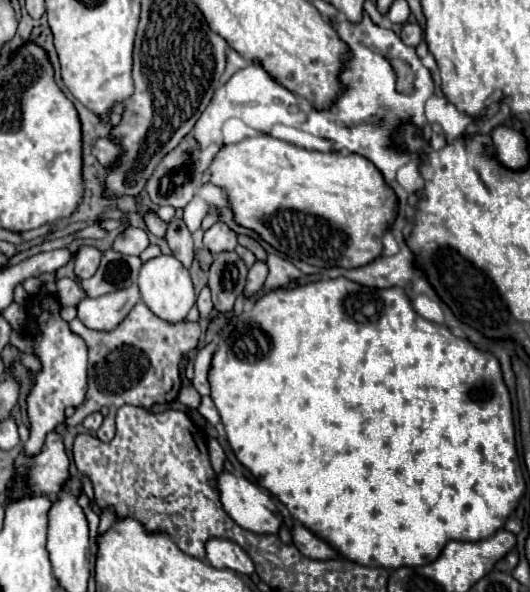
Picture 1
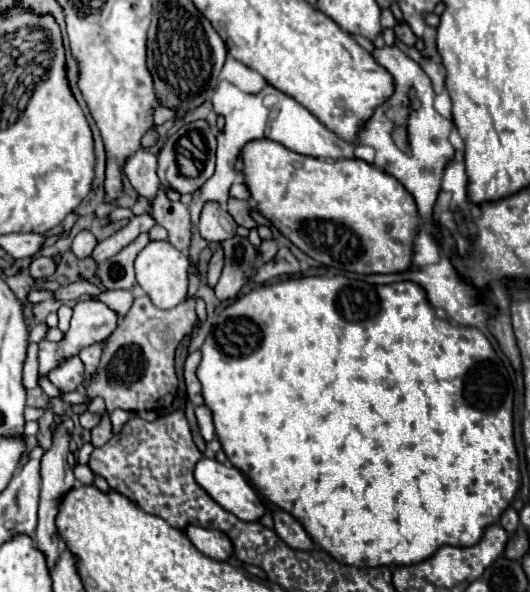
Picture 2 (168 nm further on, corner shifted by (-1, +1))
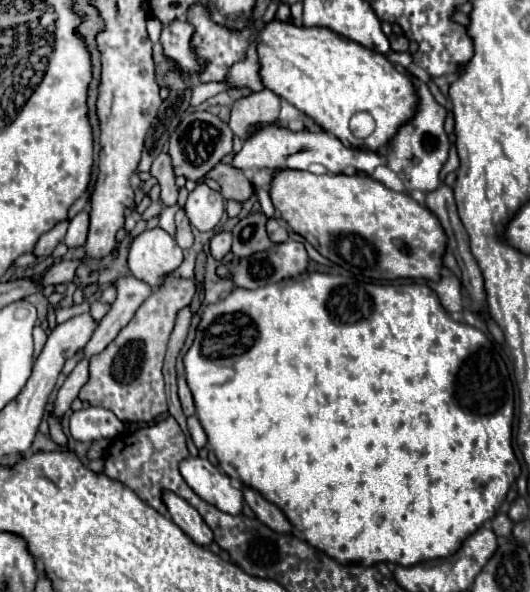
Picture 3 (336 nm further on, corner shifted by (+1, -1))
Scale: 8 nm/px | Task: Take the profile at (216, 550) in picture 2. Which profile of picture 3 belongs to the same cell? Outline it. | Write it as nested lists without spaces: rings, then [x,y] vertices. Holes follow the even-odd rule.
[[[165,492],[163,494],[163,500],[167,504],[167,510],[169,510],[169,516],[171,520],[199,546],[209,546],[213,542],[213,532],[211,528],[203,522],[203,518],[199,516],[199,512],[189,506],[183,498],[179,498],[177,494],[171,494],[171,492]]]

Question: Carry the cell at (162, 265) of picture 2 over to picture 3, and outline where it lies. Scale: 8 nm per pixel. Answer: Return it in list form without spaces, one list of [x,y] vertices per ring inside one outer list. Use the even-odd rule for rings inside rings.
[[[153,228],[141,232],[129,248],[129,272],[149,284],[159,288],[167,276],[171,276],[183,262],[183,250],[177,242],[163,230]]]

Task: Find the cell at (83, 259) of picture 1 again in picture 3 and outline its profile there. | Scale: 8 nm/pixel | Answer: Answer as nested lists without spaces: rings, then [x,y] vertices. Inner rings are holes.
[[[79,212],[71,222],[69,222],[69,230],[65,236],[65,244],[69,248],[77,248],[77,246],[85,246],[87,242],[87,232],[89,232],[89,214],[87,212]]]

